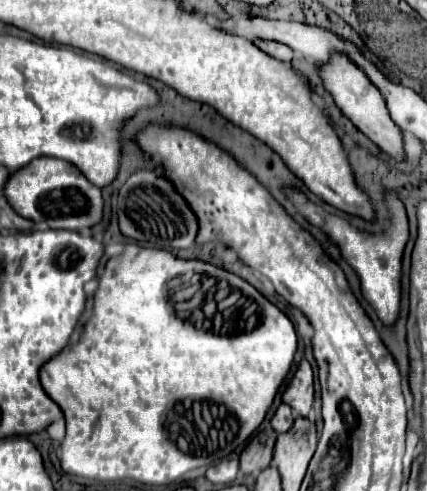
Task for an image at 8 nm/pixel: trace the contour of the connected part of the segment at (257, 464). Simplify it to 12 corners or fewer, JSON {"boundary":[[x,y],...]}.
{"boundary":[[257,433],[241,453],[241,471],[269,467],[277,433]]}

